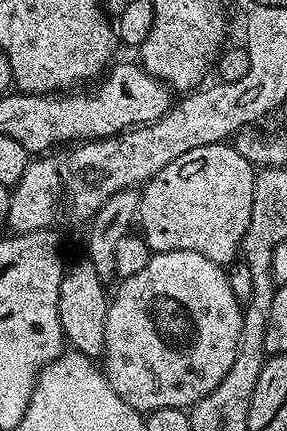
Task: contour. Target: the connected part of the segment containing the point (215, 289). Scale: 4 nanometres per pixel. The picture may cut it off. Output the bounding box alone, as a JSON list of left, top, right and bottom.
[103,251,245,415]

